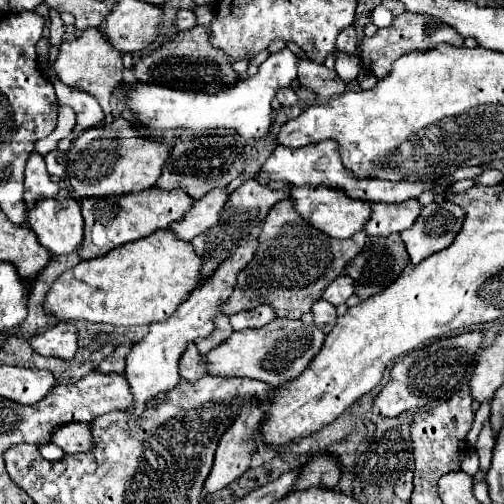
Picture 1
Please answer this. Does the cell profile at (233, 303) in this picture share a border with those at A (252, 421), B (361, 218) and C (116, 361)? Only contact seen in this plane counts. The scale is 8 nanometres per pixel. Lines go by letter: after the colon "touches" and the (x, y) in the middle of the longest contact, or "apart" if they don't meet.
A: apart
B: touches (316, 227)
C: apart

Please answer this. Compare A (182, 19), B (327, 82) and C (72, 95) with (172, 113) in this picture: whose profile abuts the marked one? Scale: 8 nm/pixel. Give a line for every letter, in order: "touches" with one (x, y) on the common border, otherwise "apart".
A: apart
B: touches (296, 69)
C: apart

